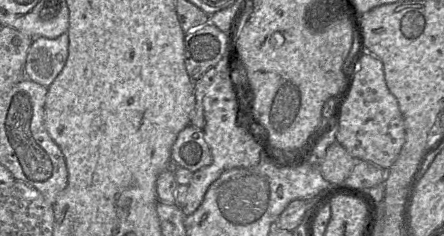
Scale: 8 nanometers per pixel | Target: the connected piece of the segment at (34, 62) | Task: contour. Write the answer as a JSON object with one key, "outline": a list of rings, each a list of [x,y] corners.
{"outline":[[[68,33],[55,39],[33,39],[26,57],[26,78],[48,88],[66,64],[68,47]]]}

